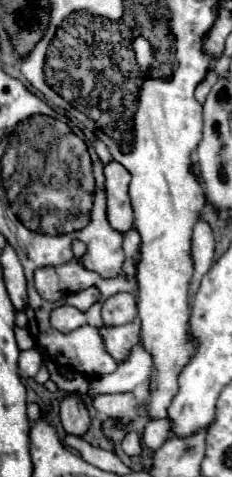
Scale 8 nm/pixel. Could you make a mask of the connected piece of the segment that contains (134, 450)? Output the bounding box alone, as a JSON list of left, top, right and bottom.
[123,432,141,456]

